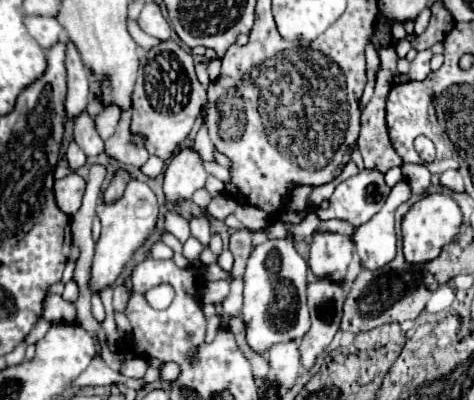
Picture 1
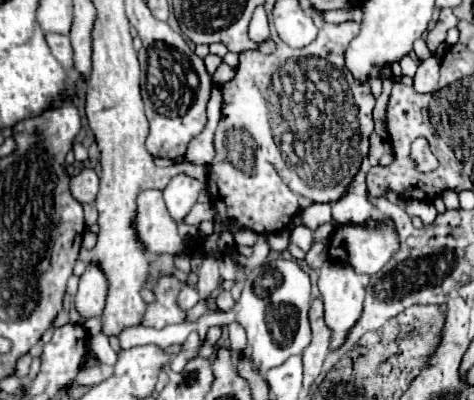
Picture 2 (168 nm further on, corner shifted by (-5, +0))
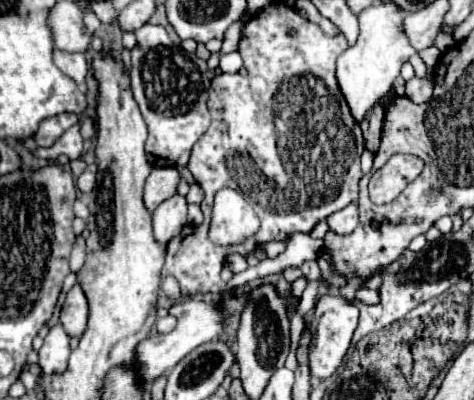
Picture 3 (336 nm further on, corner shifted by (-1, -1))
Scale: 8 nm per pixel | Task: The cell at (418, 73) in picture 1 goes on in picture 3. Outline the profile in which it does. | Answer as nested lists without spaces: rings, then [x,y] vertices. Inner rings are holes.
[[[427,69],[425,77],[413,77],[411,81],[407,81],[405,85],[405,95],[413,101],[413,103],[427,103],[433,95],[433,85],[431,85],[433,77],[431,77],[431,69]]]

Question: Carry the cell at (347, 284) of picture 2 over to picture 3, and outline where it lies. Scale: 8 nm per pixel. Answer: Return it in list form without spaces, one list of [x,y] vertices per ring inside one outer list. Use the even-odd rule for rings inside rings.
[[[329,293],[317,299],[315,313],[311,317],[311,347],[309,347],[309,367],[313,377],[325,379],[337,371],[337,367],[341,365],[351,345],[351,337],[353,337],[353,331],[357,329],[357,321],[359,321],[359,309],[355,301],[343,295],[335,297]]]

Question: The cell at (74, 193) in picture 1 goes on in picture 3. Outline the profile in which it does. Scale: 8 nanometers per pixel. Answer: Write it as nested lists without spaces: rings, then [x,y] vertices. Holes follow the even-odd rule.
[[[87,165],[87,169],[79,175],[77,187],[81,193],[89,193],[95,187],[95,173],[97,173],[97,165]]]

